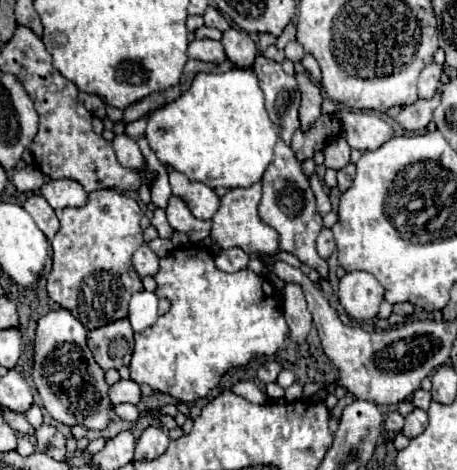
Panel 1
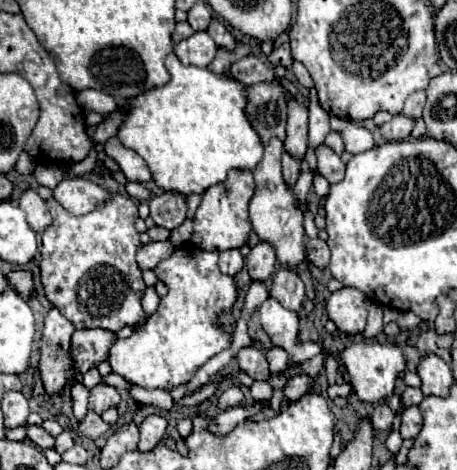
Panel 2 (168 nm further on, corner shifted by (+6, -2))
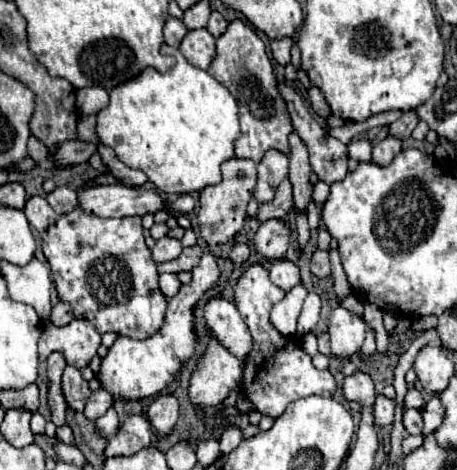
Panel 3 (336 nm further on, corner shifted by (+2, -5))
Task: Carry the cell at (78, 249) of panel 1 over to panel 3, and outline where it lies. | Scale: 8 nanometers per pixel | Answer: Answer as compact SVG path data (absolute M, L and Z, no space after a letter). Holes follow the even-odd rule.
M76 207L72 213L60 215L58 223L46 231L42 249L52 267L58 297L74 307L74 317L92 321L98 333L112 331L130 339L148 339L162 327L168 299L160 291L158 269L152 261L152 251L144 243L140 217L102 219L96 215L88 215L86 211Z

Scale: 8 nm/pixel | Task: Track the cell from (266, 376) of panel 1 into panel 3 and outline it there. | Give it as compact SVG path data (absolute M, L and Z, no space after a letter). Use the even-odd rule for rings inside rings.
M212 297L204 305L204 317L210 331L218 337L218 341L230 353L240 357L240 361L244 361L244 357L252 349L252 337L236 305L224 297Z

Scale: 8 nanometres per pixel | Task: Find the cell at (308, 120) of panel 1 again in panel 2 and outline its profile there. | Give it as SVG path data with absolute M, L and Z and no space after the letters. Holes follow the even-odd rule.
M290 98L288 102L286 132L288 132L288 138L284 140L284 150L294 158L302 160L308 146L308 108L296 98Z

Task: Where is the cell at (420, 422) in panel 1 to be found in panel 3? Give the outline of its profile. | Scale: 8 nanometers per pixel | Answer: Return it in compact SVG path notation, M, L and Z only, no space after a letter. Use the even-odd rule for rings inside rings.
M406 409L404 411L404 427L410 435L422 433L422 415L418 409Z

